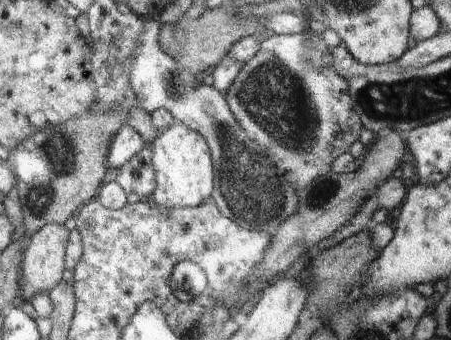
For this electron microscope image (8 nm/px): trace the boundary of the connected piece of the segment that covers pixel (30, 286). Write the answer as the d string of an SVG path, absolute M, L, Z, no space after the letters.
M53 223L45 225L29 237L29 246L25 247L21 265L21 297L25 302L31 301L31 297L37 296L37 293L49 293L59 285L67 271L67 239L67 227Z

